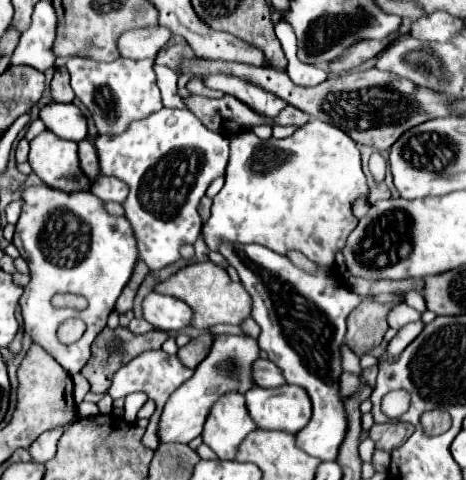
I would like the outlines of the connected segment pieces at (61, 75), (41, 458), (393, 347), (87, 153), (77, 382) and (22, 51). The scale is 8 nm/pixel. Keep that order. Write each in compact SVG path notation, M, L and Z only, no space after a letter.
M57 67L53 81L51 81L51 97L59 103L71 103L75 99L75 93L69 85L69 71L65 67Z
M59 427L55 431L49 431L49 433L43 433L31 447L29 447L29 453L31 453L31 459L35 463L45 463L49 459L53 459L55 451L57 451L57 441L59 441L59 435L63 435L63 431L67 429L65 427Z
M419 319L419 321L415 321L415 323L409 323L409 325L405 325L403 329L399 329L397 335L391 339L391 343L389 343L389 347L387 347L389 355L399 355L399 353L423 331L423 327L425 327L425 323Z
M83 139L83 141L79 143L79 167L81 167L83 173L89 175L91 179L97 179L97 177L101 175L97 151L95 151L95 147L93 147L87 139Z
M81 373L71 375L71 379L73 379L73 399L75 399L75 403L79 405L79 403L83 401L85 393L89 391L89 383L87 383L87 379L85 379Z
M39 1L35 5L31 27L21 35L9 65L29 65L37 71L47 71L49 67L53 67L57 59L53 55L55 25L57 17L51 1Z

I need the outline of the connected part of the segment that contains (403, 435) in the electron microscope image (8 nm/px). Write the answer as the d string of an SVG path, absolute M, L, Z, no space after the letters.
M393 421L385 425L373 425L373 429L369 431L369 437L375 441L377 449L391 453L393 449L401 447L409 439L411 433L413 433L413 427L409 423Z

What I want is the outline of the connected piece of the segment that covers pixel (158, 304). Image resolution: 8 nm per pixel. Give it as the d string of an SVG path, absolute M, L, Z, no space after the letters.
M151 291L143 299L141 307L143 307L143 319L157 329L181 331L191 325L191 315L193 315L191 307L187 307L187 303L175 297Z

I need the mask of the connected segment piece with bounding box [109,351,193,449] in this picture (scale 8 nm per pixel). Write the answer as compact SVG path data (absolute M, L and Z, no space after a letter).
M145 351L141 353L139 357L135 357L131 363L123 365L115 375L113 375L113 383L111 383L111 397L113 399L119 399L119 397L125 397L129 393L135 393L135 391L143 391L149 395L149 399L155 401L157 409L155 413L151 415L149 419L149 429L145 431L143 435L143 445L155 449L159 445L157 441L157 423L159 423L159 417L161 417L161 411L163 411L163 403L169 399L169 395L183 383L187 381L189 377L193 375L193 371L189 367L185 367L177 355L167 355L165 351Z

